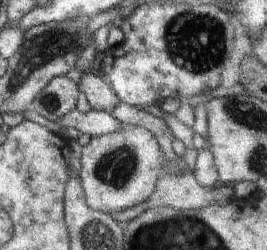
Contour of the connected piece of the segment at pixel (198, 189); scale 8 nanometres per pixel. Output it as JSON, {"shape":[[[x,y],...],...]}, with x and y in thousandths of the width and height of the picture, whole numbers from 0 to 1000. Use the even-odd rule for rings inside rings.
{"shape":[[[629,692],[584,724],[577,768],[532,812],[562,828],[644,828],[667,840],[760,836],[794,812],[846,816],[876,792],[869,748],[760,748],[723,696]]]}

